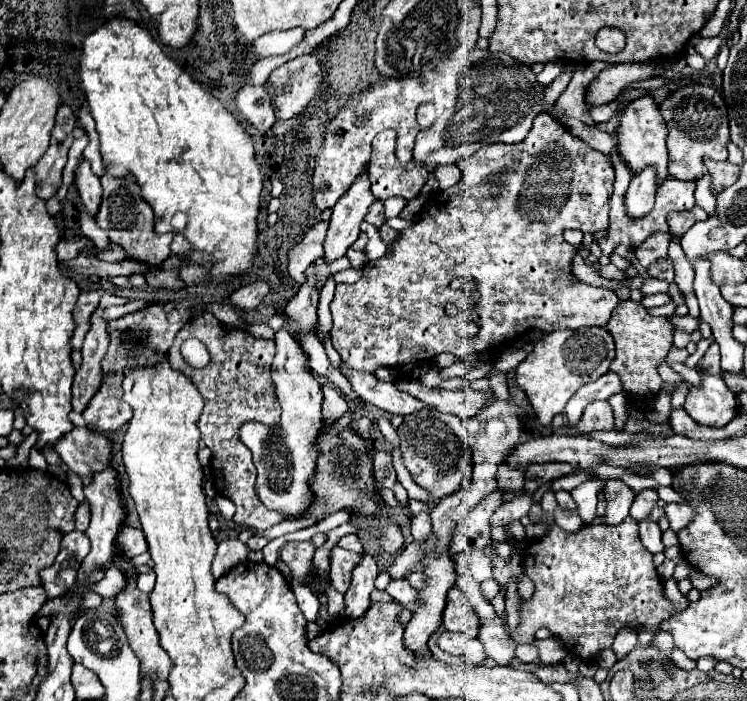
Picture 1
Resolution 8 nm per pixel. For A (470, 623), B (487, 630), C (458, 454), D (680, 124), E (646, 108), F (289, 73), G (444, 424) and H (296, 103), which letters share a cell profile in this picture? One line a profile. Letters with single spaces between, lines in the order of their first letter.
A
B
C G
D
E
F H

